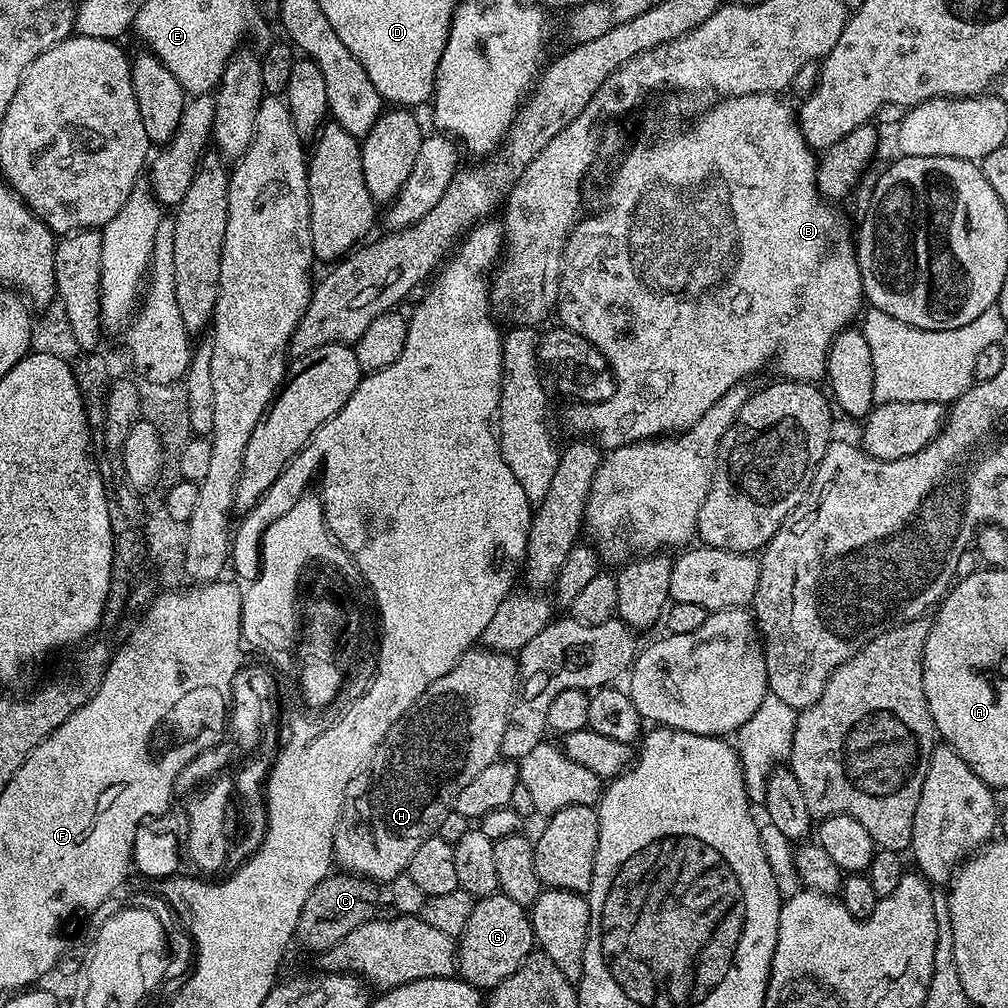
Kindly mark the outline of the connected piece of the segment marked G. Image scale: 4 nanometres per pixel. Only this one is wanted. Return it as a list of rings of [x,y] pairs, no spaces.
[[[499,890],[493,896],[481,896],[476,900],[464,933],[458,937],[459,979],[481,990],[497,988],[521,968],[527,956],[532,955],[535,944],[532,918],[525,905],[514,902],[514,898]]]

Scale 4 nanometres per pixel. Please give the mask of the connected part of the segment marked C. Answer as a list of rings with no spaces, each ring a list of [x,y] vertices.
[[[343,870],[333,871],[306,898],[306,906],[302,906],[302,914],[298,918],[295,939],[300,940],[304,948],[312,952],[323,954],[333,948],[350,930],[358,930],[366,922],[377,919],[382,900],[382,888],[377,881],[368,879],[367,876],[358,876],[355,872]]]

